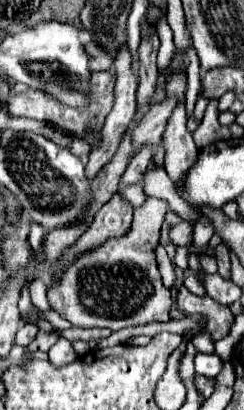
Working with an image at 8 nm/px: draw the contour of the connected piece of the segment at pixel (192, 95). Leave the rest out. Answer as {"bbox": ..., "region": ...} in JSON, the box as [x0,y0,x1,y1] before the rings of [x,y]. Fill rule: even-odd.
{"bbox":[186,47,201,118],"region":[[[190,47],[186,52],[186,60],[189,61],[186,74],[187,74],[187,90],[186,97],[186,112],[187,118],[193,114],[195,103],[201,88],[200,79],[200,61],[194,47]]]}

